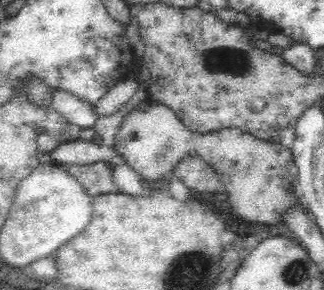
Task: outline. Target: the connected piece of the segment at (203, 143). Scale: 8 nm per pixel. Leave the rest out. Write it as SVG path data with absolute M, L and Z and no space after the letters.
M144 100L136 108L128 110L116 132L114 148L146 182L168 182L182 158L198 154L220 176L222 190L228 194L230 204L240 218L266 226L282 226L284 232L288 232L286 222L282 220L284 212L300 204L302 186L298 180L298 168L294 166L292 150L280 142L260 140L234 126L206 134L192 132L174 114L174 110L164 104Z

